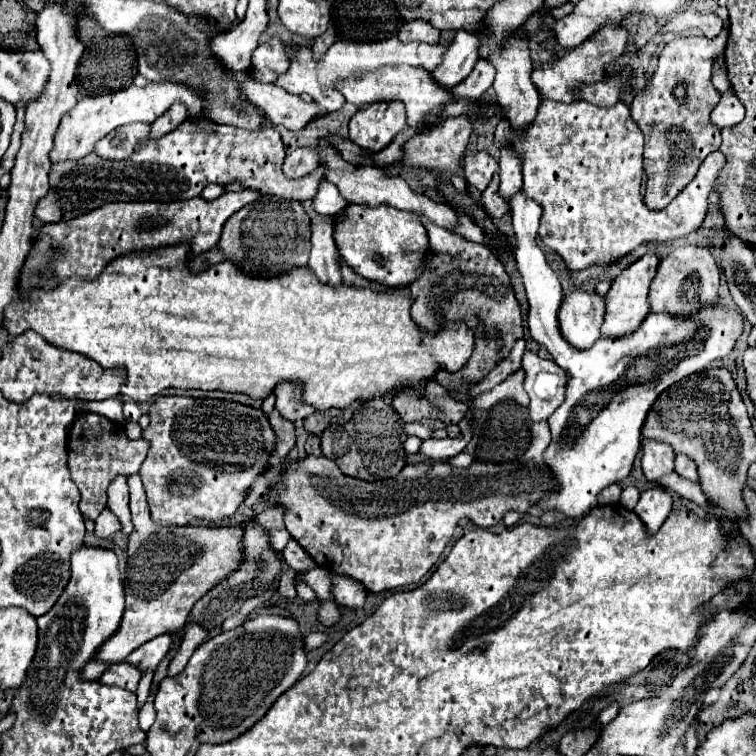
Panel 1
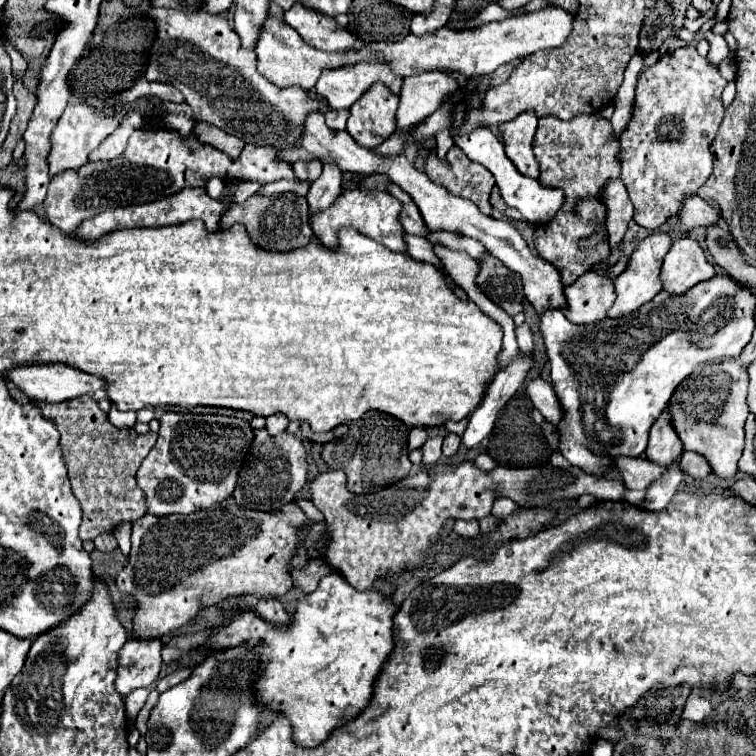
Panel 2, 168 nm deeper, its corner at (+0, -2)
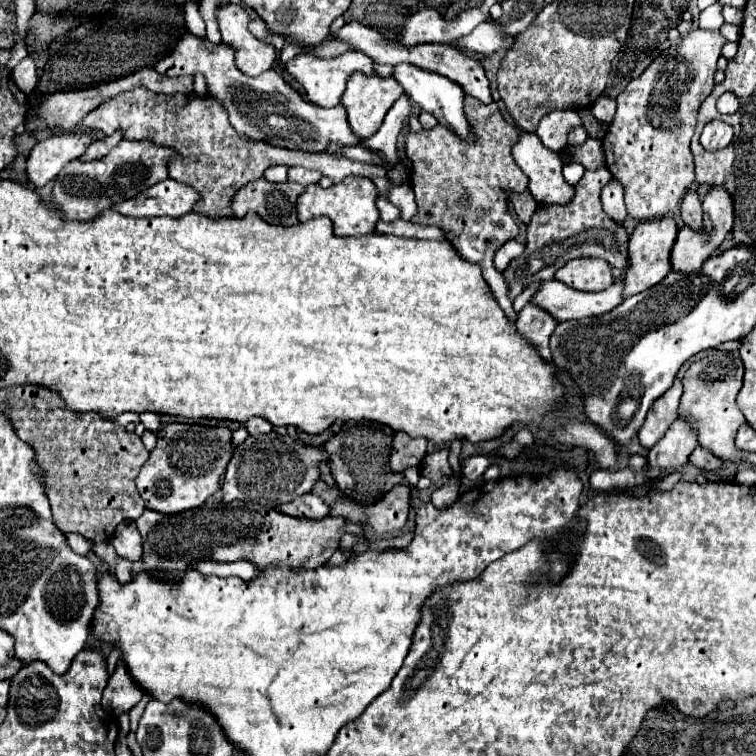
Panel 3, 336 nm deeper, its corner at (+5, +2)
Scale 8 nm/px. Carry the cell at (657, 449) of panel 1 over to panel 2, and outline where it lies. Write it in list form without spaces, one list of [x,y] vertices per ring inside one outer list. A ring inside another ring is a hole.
[[[664,411],[654,427],[650,429],[650,439],[648,439],[648,447],[646,447],[646,457],[652,463],[658,465],[668,465],[674,463],[680,455],[682,455],[682,443],[676,435],[676,431],[670,425],[670,415]]]

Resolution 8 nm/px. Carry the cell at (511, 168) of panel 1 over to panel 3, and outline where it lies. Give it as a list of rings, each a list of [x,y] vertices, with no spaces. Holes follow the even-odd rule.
[[[521,133],[519,143],[515,143],[515,147],[513,147],[513,157],[515,157],[517,165],[521,167],[521,171],[529,177],[529,191],[537,203],[541,203],[541,205],[563,205],[565,207],[573,201],[575,187],[563,179],[561,167],[559,167],[559,155],[555,151],[549,151],[537,139],[535,133]]]

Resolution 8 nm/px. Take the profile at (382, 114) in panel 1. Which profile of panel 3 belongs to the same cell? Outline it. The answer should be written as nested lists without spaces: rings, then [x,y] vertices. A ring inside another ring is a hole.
[[[353,73],[347,81],[347,89],[341,97],[341,105],[347,109],[349,125],[357,137],[367,139],[369,135],[377,133],[377,127],[381,127],[385,113],[389,107],[403,95],[403,87],[389,77],[379,77],[379,75],[363,75],[363,73]]]

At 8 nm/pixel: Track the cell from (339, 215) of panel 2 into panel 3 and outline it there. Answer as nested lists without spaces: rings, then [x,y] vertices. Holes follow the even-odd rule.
[[[347,177],[341,183],[331,185],[327,189],[321,185],[307,185],[307,189],[297,199],[299,221],[309,221],[313,217],[325,215],[333,221],[333,233],[335,235],[361,237],[361,235],[373,233],[373,223],[377,223],[377,219],[379,219],[375,197],[377,197],[377,189],[365,177]]]

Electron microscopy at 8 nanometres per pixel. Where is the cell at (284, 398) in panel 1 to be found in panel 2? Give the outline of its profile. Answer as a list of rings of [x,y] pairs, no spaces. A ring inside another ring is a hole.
[[[276,413],[276,415],[270,415],[268,419],[266,419],[266,429],[268,429],[268,433],[270,435],[278,435],[278,433],[282,433],[286,427],[288,427],[288,417],[286,415],[282,415],[282,413]]]

